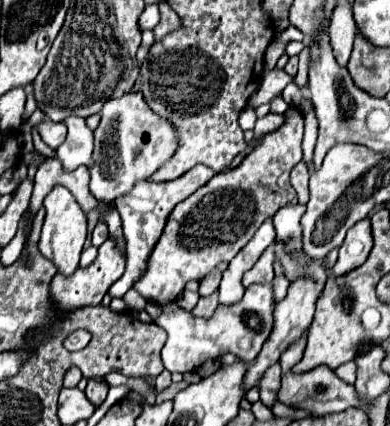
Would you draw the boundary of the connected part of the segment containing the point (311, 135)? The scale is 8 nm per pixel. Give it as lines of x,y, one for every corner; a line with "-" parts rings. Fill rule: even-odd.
311,104
305,114
305,136
303,136
303,160
307,162
307,166
311,166
315,140
317,140
317,118
315,118
313,104

